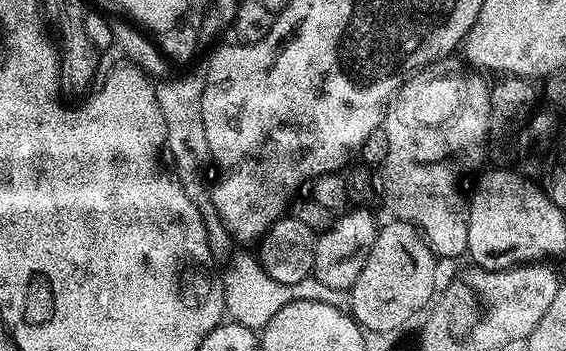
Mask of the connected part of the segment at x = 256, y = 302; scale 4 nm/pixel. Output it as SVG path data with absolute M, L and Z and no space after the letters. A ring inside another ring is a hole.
M241 247L236 248L232 255L224 262L221 272L221 284L223 285L224 309L226 316L237 324L253 330L262 330L271 319L285 307L299 300L322 299L322 302L348 312L350 307L350 295L348 291L334 289L324 285L313 276L296 282L295 285L283 285L271 277L267 277L262 269L258 256Z

